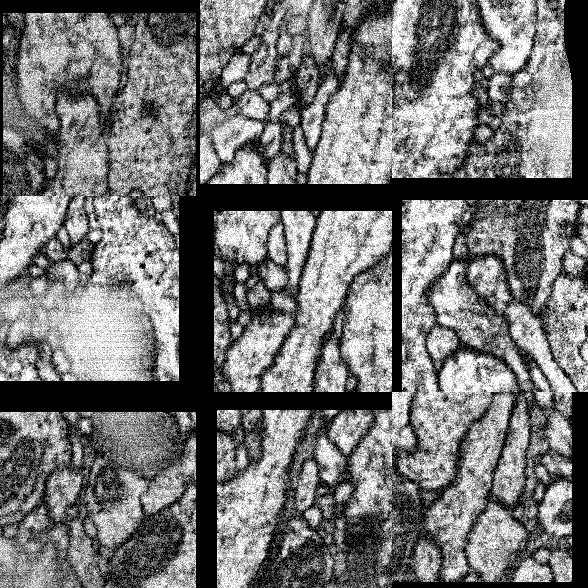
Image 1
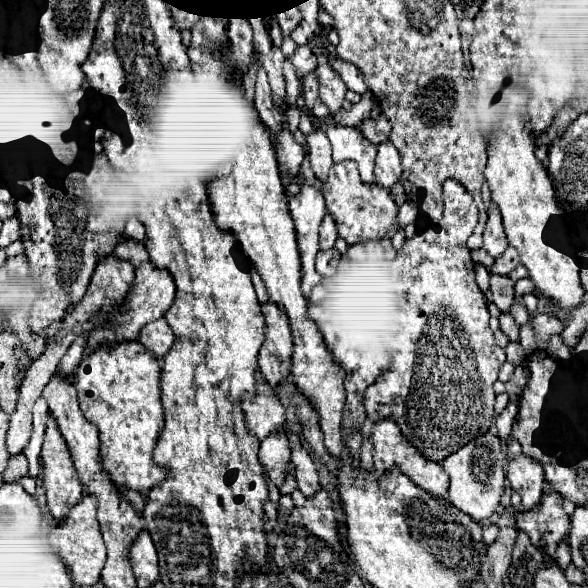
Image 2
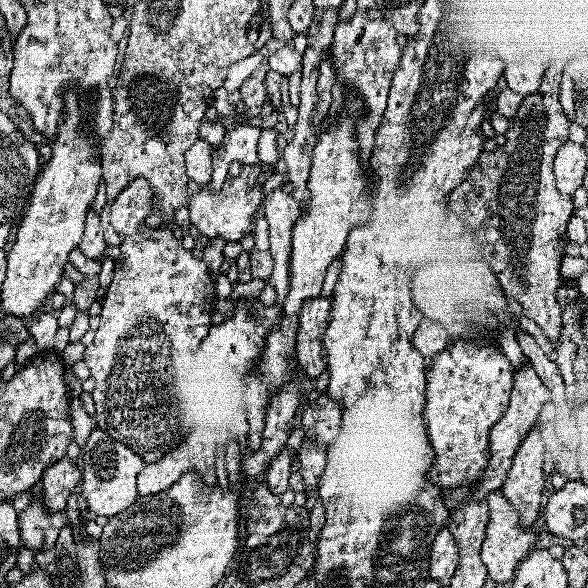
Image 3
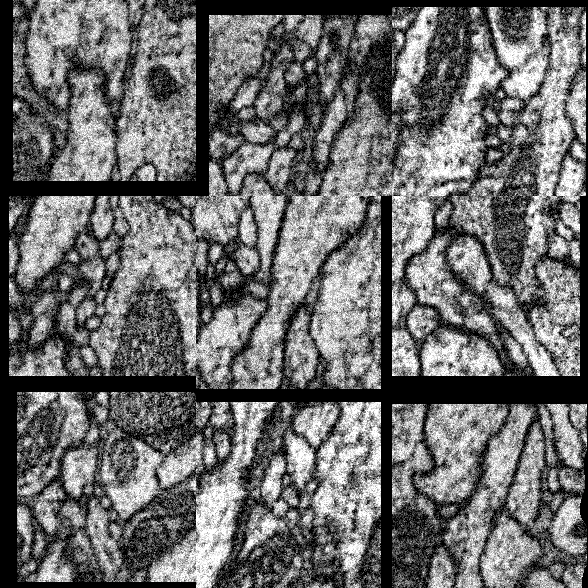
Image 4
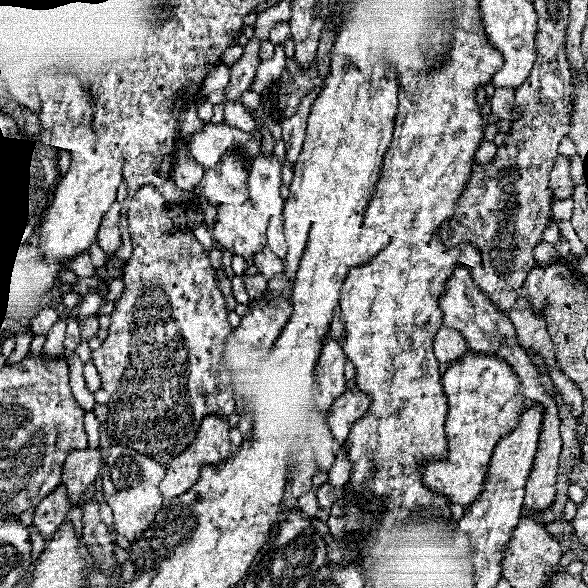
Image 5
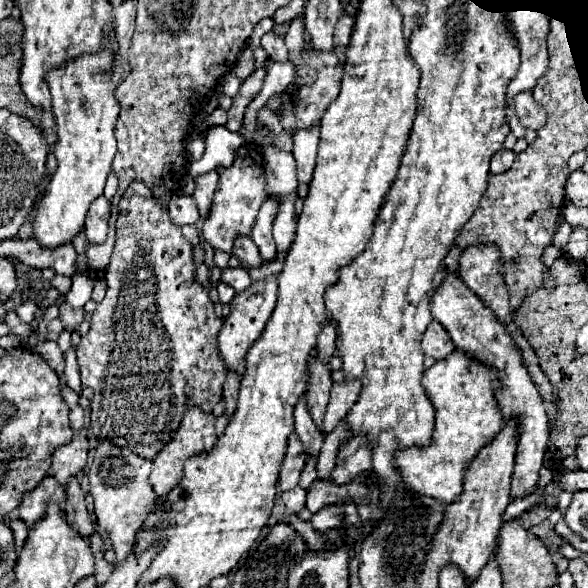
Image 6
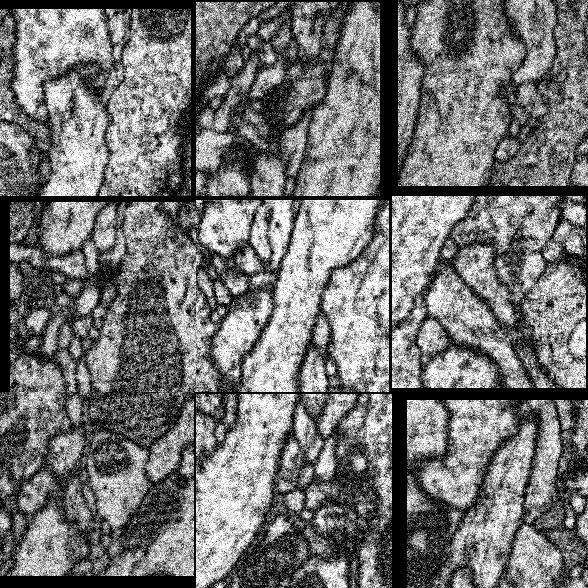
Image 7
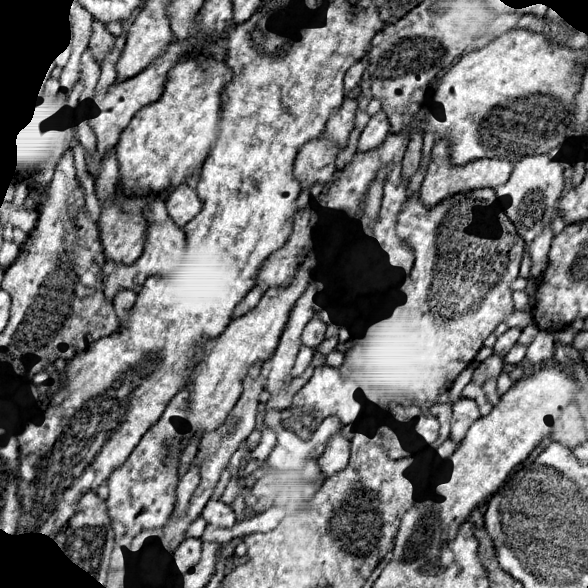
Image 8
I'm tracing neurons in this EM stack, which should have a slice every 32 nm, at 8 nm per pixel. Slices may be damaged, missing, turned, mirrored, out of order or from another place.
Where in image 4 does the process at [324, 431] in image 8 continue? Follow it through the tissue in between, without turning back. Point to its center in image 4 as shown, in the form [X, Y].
[254, 159]

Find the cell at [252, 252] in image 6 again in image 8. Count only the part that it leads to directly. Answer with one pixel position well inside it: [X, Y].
[314, 332]

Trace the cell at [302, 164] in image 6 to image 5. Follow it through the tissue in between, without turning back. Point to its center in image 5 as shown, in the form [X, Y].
[294, 129]

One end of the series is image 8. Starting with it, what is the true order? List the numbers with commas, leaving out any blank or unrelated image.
8, 3, 2, 4, 1, 5, 7, 6

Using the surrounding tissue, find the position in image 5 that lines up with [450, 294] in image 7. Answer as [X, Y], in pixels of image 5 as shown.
[468, 303]

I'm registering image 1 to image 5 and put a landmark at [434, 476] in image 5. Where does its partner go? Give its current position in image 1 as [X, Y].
[402, 464]

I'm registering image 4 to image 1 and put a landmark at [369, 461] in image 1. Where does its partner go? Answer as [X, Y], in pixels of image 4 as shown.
[337, 454]

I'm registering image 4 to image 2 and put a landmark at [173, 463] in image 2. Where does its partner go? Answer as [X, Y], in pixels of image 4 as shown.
[412, 474]

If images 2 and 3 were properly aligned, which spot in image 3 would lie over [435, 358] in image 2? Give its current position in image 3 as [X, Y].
[152, 358]

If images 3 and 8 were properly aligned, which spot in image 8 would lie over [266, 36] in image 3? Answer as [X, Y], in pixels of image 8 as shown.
[228, 545]

